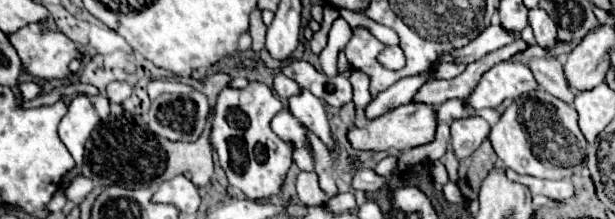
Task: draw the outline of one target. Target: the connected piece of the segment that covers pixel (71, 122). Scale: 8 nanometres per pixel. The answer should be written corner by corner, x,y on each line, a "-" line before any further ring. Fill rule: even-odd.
78,94
68,102
68,112
60,122
60,140
66,144
68,152
74,158
74,168
66,174
66,178
62,180
62,184
72,182
84,166
84,144
90,138
92,130
96,128
96,124
100,122
94,106
90,104
88,96

